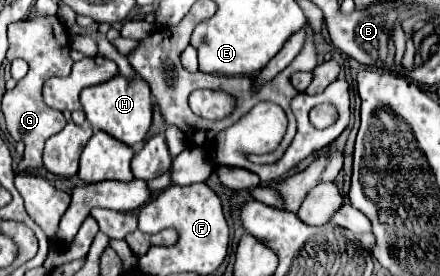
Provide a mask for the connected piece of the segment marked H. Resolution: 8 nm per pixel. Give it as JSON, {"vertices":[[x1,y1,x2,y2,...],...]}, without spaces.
{"vertices":[[114,76,114,80,108,80,106,84,84,88,80,102,92,130,102,130,126,146,142,142,152,124,152,96,148,84,140,76,136,76,132,82,128,82,124,76]]}

